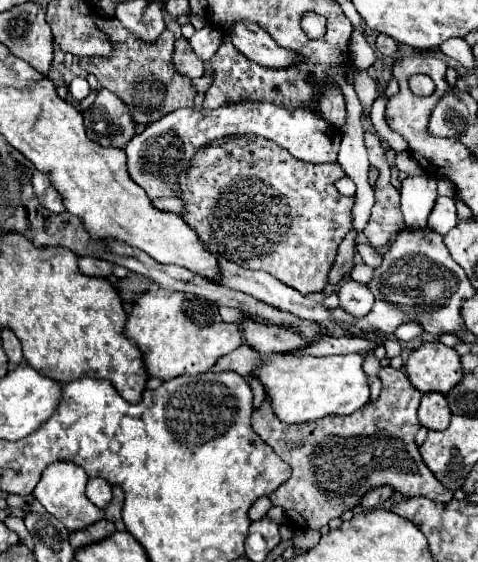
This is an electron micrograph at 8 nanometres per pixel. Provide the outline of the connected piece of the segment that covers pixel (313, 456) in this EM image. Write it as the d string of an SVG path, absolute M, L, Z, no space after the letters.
M390 365L382 367L378 377L382 381L378 399L352 415L326 415L326 419L286 425L272 415L268 399L252 413L254 433L292 467L290 479L270 495L274 505L284 507L292 525L320 529L344 511L352 511L364 493L378 485L390 485L404 497L422 495L436 503L448 503L452 499L452 491L424 467L420 451L414 445L414 435L420 429L416 409L422 395L410 387L404 371Z

